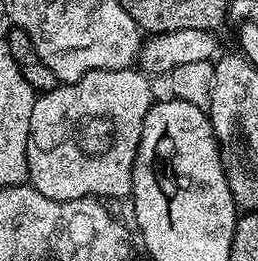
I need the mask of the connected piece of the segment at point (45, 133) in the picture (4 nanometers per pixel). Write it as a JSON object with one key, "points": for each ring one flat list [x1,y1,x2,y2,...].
{"points":[[91,70,76,82,61,83,41,93,30,112,28,133,28,182,50,200,65,202,75,198,127,199,132,192,132,165,140,139,140,129,154,95,151,82,141,71]]}

